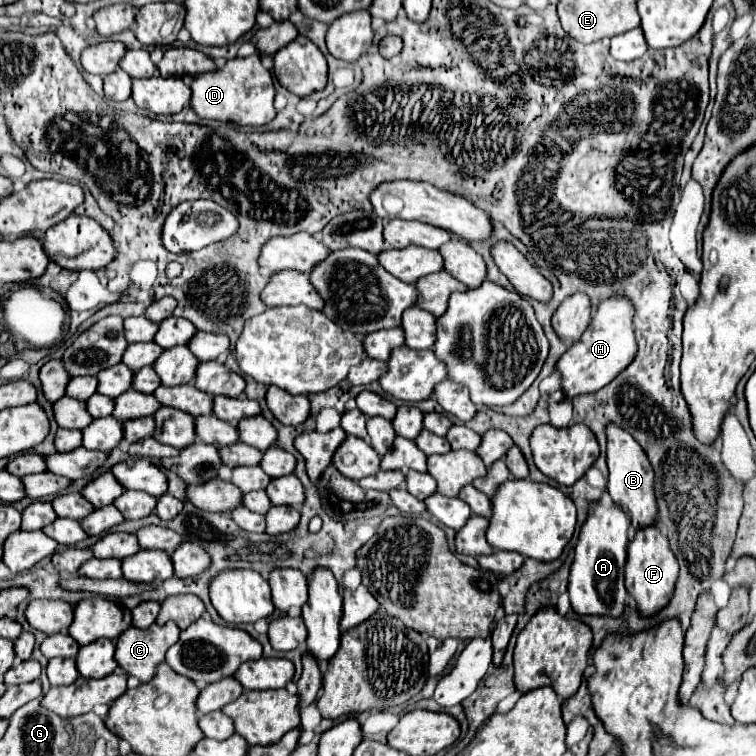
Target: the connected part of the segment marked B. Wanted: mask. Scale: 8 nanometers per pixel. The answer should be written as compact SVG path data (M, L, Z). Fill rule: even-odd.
M616 423L606 425L606 437L608 437L608 493L614 499L614 503L622 505L632 521L632 527L640 529L648 523L656 521L656 499L654 499L654 469L650 467L650 461L646 459L646 453L638 445L638 441L628 433L622 431Z

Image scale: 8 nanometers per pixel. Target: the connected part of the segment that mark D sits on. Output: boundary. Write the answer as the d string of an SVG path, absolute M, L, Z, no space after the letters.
M254 53L250 57L236 57L226 61L222 69L196 75L192 81L192 99L190 107L202 119L230 121L236 125L268 125L276 117L274 109L274 79L270 71L266 71L260 63L260 55Z

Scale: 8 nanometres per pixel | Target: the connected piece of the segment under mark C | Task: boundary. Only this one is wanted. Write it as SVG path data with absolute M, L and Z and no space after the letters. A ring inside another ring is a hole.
M174 621L166 625L150 625L148 629L130 627L118 637L116 661L128 671L128 675L138 677L142 683L150 681L156 667L164 661L166 651L180 639L180 629Z

